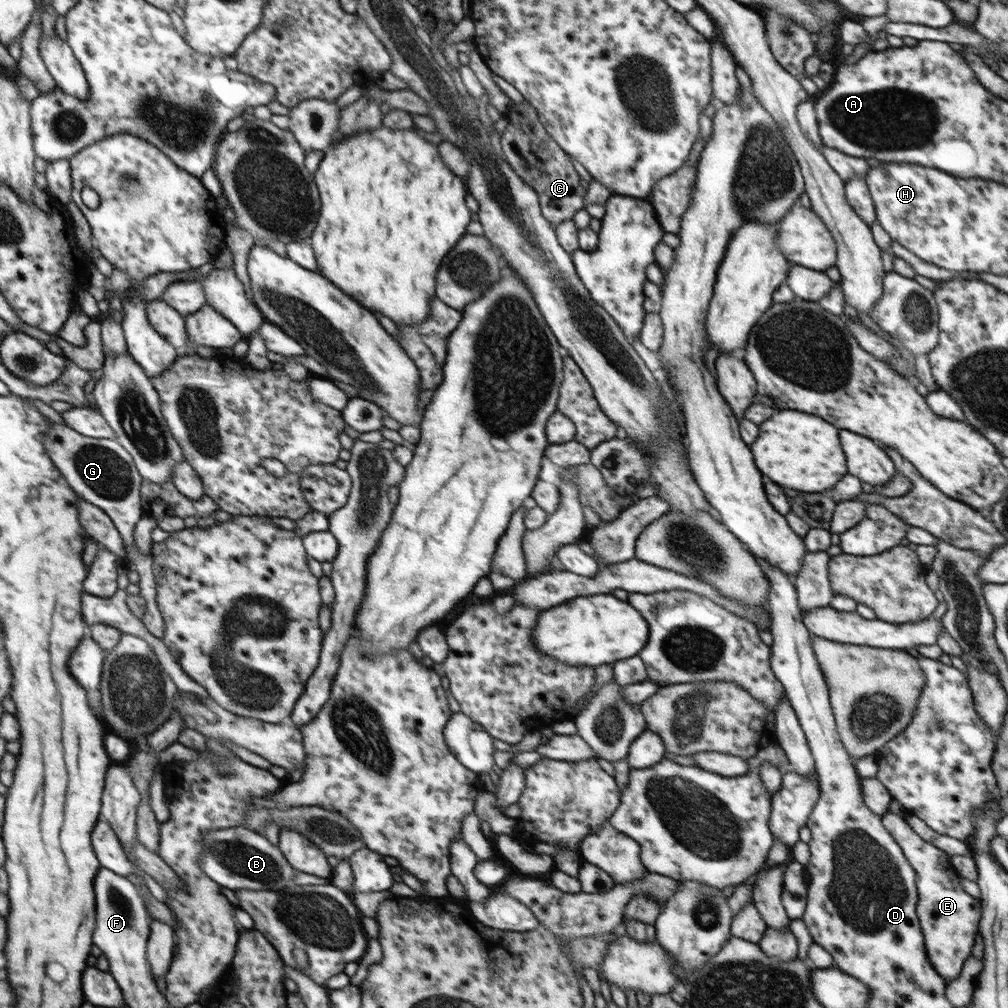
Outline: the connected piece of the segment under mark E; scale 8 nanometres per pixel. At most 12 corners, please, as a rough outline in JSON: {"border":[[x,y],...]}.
{"border":[[903,816],[881,821],[917,872],[928,961],[960,976],[981,900]]}

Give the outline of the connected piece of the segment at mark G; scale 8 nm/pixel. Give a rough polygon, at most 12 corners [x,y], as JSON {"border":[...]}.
{"border":[[54,421],[43,443],[79,498],[104,510],[139,574],[141,622],[162,639],[152,556],[138,552],[143,478],[116,438]]}

